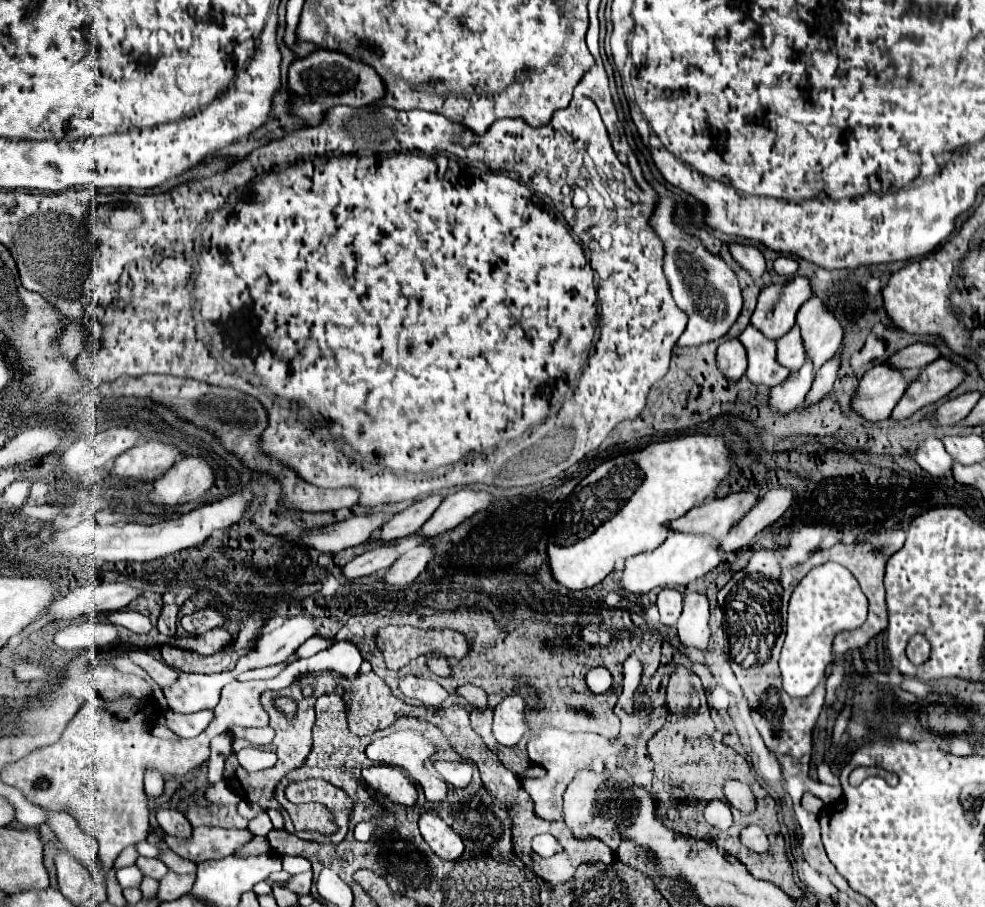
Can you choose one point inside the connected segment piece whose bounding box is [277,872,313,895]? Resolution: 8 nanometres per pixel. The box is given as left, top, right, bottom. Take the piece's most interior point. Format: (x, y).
(299, 884)

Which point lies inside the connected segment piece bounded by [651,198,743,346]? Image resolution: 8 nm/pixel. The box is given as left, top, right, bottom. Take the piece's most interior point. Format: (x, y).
(702, 284)

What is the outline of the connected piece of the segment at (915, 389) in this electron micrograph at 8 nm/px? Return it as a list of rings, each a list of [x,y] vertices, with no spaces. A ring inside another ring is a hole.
[[[947,358],[935,360],[933,364],[921,370],[915,382],[909,384],[907,392],[895,406],[895,412],[891,414],[891,418],[903,420],[911,416],[913,412],[917,412],[919,408],[935,404],[937,400],[947,396],[951,390],[955,390],[965,380],[965,374],[967,374],[965,368],[961,368],[959,364]]]

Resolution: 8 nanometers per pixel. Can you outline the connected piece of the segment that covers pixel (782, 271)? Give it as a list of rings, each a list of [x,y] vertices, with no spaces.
[[[779,256],[775,260],[775,272],[779,276],[793,276],[797,272],[797,268],[799,268],[799,264],[793,256]]]

